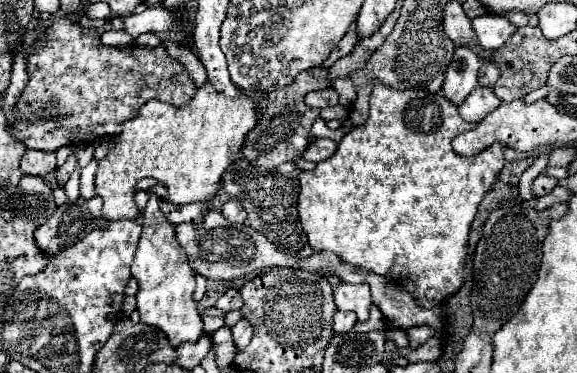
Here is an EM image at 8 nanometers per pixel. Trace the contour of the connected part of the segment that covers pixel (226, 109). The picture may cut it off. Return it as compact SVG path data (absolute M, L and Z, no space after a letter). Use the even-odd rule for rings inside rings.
M208 80L196 88L196 94L184 106L150 100L136 118L122 124L114 148L98 162L96 194L104 200L104 218L134 220L139 216L133 196L136 182L146 176L156 178L168 188L168 202L172 204L208 202L218 190L220 176L234 162L244 136L254 128L256 118L254 98L246 94L228 98Z

